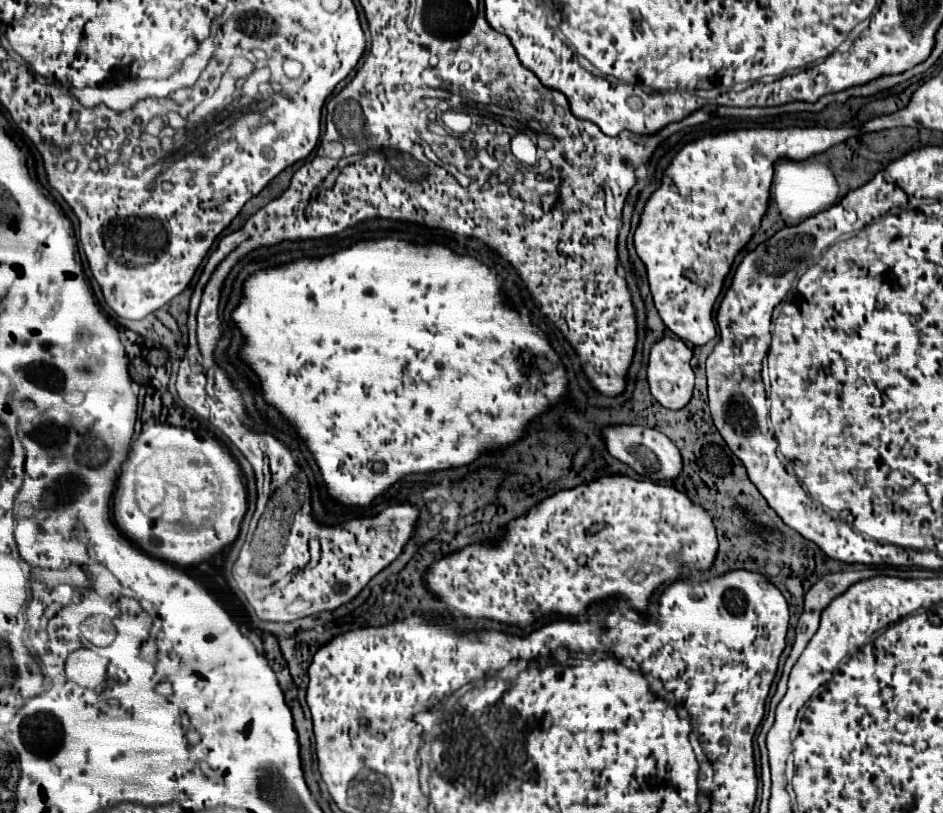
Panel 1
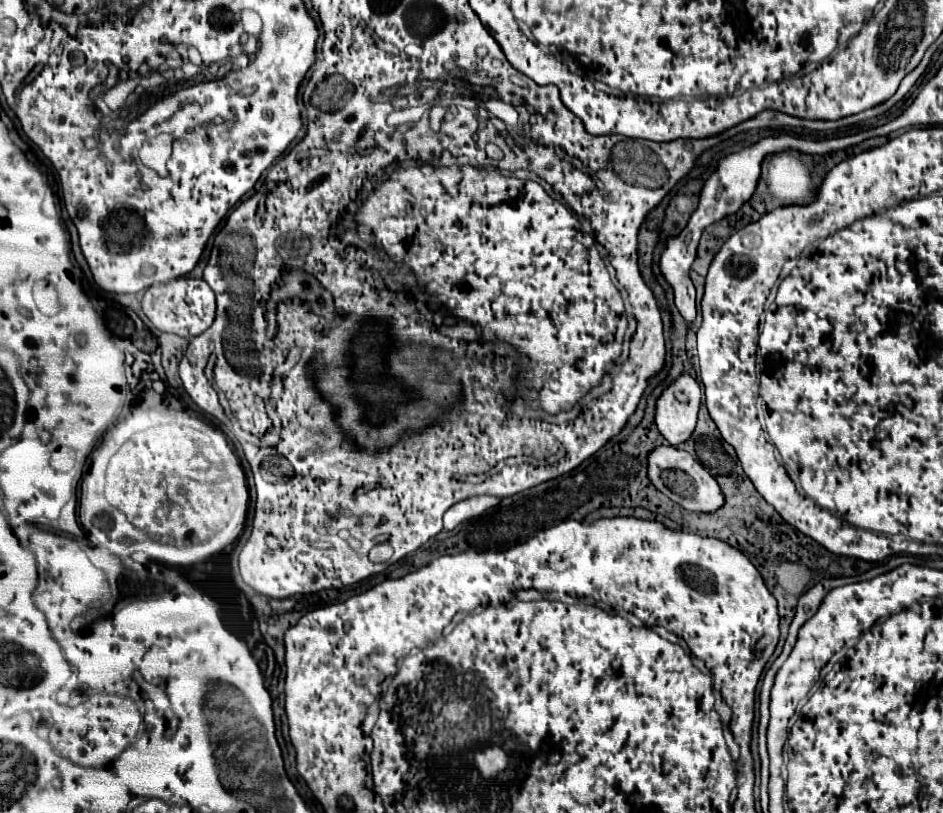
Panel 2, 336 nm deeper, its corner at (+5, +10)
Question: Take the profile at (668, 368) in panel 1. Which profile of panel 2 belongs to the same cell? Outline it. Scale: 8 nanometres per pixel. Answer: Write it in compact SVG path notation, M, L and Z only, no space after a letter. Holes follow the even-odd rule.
M683 372L661 392L655 402L655 424L671 446L679 446L691 436L699 404L701 388L689 372Z

